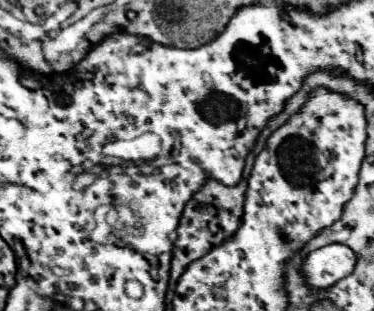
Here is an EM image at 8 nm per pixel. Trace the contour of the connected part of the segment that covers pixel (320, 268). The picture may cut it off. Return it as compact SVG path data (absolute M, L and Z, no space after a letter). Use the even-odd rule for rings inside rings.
M330 244L310 252L302 264L306 282L314 288L328 288L334 282L352 274L356 266L356 254L344 244Z

